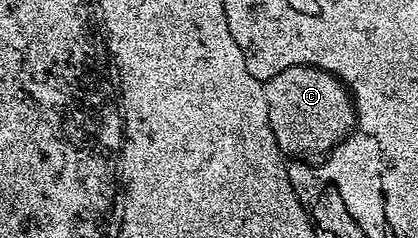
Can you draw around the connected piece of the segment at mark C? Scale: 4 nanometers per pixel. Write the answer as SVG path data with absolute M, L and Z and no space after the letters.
M309 65L288 67L264 81L264 85L268 122L275 134L276 144L288 157L301 160L324 157L334 150L356 125L356 112L348 88L337 76L321 68Z

